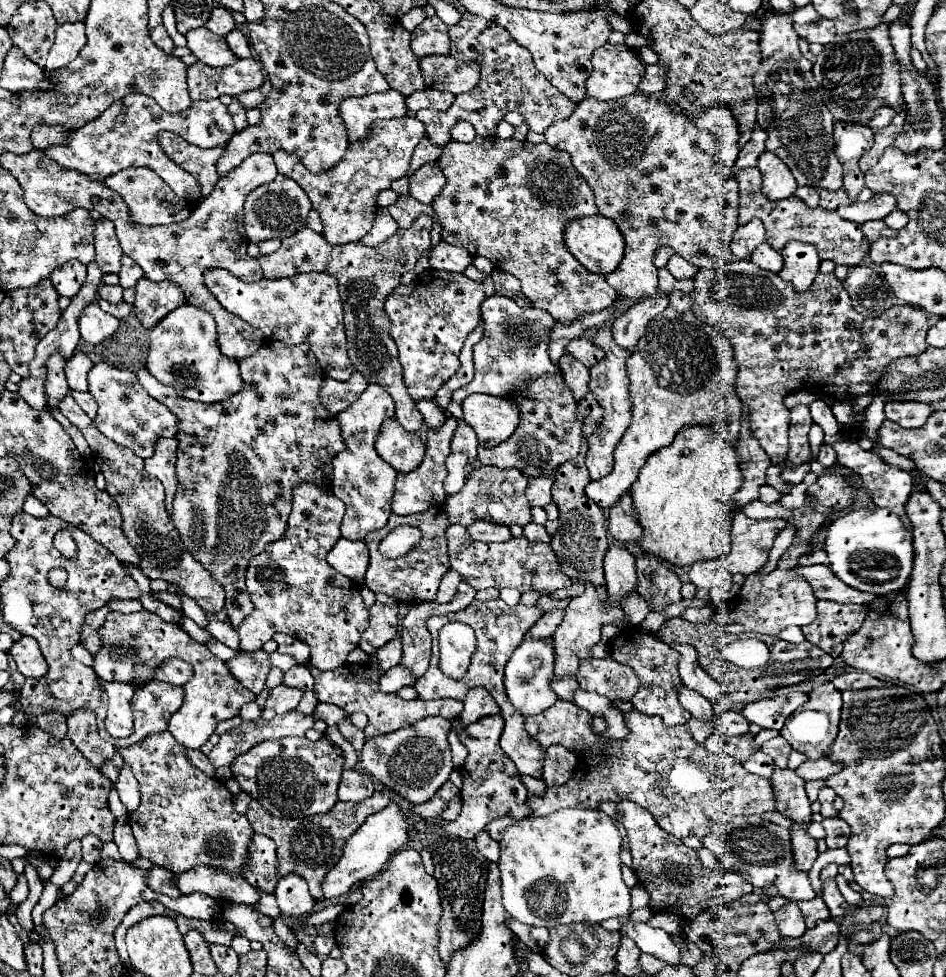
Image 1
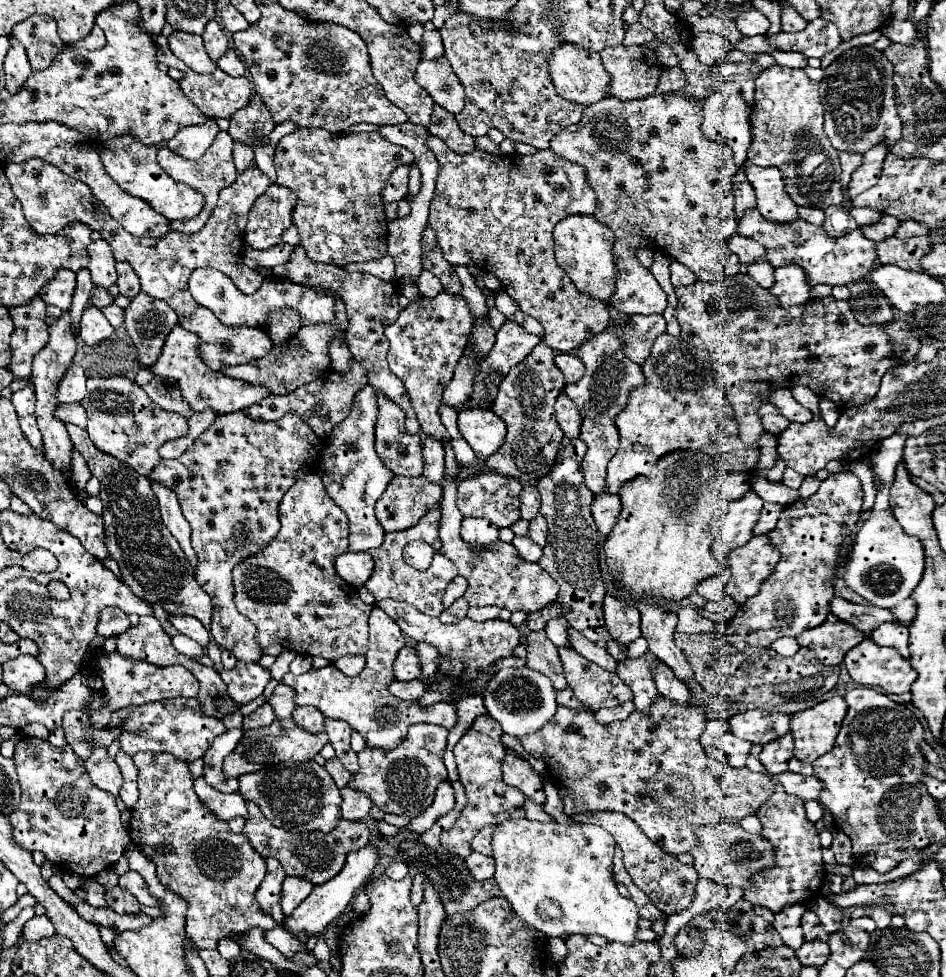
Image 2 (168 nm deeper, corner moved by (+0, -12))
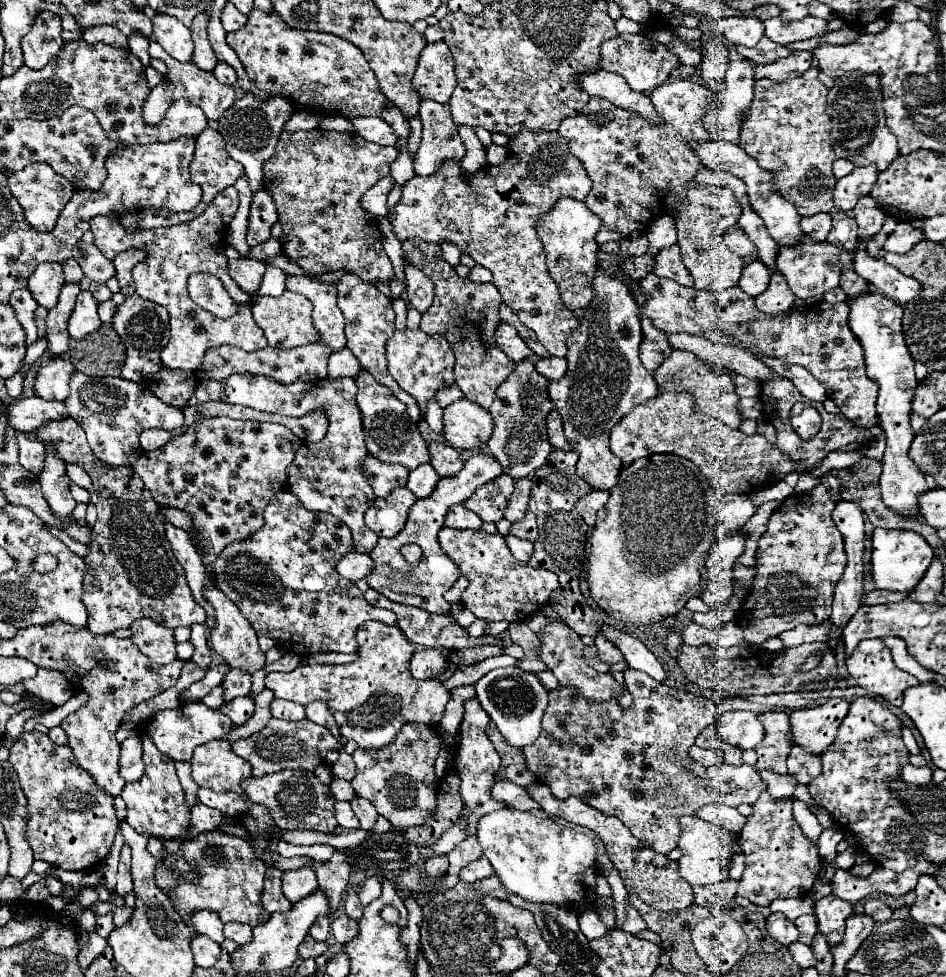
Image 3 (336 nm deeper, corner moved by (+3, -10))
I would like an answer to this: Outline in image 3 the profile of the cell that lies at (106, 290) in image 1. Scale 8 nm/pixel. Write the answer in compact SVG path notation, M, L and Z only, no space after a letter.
M90 283L90 293L94 295L94 299L98 303L104 303L104 301L112 299L112 293L110 293L110 289L104 283Z

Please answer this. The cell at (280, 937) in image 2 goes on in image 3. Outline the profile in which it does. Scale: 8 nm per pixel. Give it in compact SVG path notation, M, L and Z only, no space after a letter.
M226 923L224 935L228 939L234 939L238 945L248 945L252 941L252 927L244 923Z

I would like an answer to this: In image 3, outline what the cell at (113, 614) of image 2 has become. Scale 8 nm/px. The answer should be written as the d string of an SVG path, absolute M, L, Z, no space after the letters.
M72 417L50 421L50 425L32 431L30 437L38 437L44 443L54 441L58 455L62 459L74 457L74 463L80 465L94 481L94 491L98 495L98 519L92 527L92 543L88 545L90 553L84 557L90 569L90 591L84 597L88 629L92 633L106 635L116 629L128 629L138 617L150 617L170 629L194 623L204 625L206 611L194 601L184 569L172 553L164 525L158 517L160 505L154 503L152 493L134 469L106 465L94 457L84 429Z

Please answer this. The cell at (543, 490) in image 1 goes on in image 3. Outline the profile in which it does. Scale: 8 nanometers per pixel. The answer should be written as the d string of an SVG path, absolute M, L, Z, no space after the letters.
M520 479L516 481L516 487L514 487L514 493L510 497L510 503L506 507L506 519L508 521L520 521L524 517L524 513L528 511L528 501L530 501L530 487L532 487L532 481L530 479Z

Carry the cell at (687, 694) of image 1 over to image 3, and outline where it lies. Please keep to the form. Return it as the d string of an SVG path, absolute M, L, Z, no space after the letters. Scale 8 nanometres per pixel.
M602 625L602 631L606 633L606 637L610 637L610 641L614 641L614 645L618 645L618 649L622 651L628 667L632 667L636 671L644 671L660 683L666 681L666 677L668 677L666 669L658 661L658 657L640 639L636 639L628 633L616 631L610 625Z

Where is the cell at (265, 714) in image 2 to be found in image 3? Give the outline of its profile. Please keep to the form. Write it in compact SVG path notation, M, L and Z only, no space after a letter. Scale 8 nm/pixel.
M250 695L238 697L234 701L228 701L220 711L228 715L234 725L244 725L254 715L254 699Z

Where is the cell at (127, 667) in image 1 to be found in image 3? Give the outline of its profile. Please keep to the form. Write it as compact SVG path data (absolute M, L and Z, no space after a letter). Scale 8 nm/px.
M140 617L130 625L130 631L134 645L152 663L174 663L178 659L172 629L166 629L148 617Z

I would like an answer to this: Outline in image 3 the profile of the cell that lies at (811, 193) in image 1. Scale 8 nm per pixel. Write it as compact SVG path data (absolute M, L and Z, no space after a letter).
M816 213L812 217L802 217L802 231L812 235L812 239L826 239L826 233L832 227L830 213Z

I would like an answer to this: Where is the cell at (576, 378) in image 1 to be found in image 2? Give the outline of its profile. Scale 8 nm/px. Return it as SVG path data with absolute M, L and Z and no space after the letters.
M565 393L559 395L559 399L555 403L555 411L557 411L557 423L563 431L563 435L569 439L575 439L581 429L581 415L579 415L577 407L573 407L573 401Z

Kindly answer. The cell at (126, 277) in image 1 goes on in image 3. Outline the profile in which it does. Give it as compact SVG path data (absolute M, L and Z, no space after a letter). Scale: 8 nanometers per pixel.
M130 249L124 251L120 255L116 255L114 265L116 265L116 277L120 281L120 291L124 295L132 295L134 293L134 279L132 279L132 267L136 263L140 263L144 259L146 253L142 253L140 249Z

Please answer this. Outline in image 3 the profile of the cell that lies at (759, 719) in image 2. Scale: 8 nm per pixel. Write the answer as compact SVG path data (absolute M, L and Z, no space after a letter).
M728 711L716 719L718 735L722 741L736 745L740 749L754 749L764 739L764 725L758 719L758 713L752 711Z

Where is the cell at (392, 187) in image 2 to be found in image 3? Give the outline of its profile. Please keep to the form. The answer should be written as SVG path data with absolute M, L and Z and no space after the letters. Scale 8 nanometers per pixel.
M386 175L382 177L372 189L368 189L362 197L362 205L366 211L370 211L374 217L384 217L388 215L388 205L386 205L386 197L394 187L394 177Z

